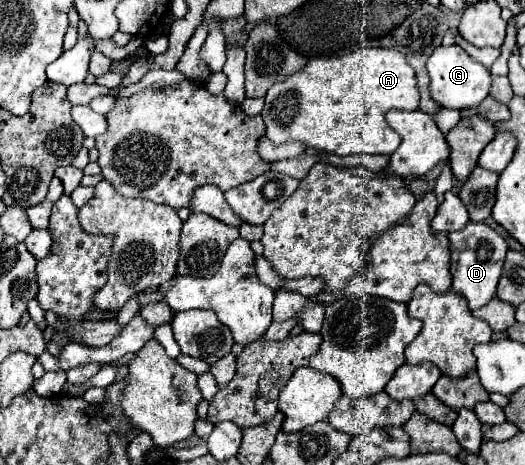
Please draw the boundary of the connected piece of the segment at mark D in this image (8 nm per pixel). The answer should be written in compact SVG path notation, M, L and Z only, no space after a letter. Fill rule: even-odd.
M470 221L462 231L450 233L448 239L450 239L450 253L452 253L450 257L452 289L462 297L466 297L468 307L472 311L480 309L496 295L496 285L500 279L502 263L506 259L508 243L498 231L494 231L486 223L476 223L476 221Z

